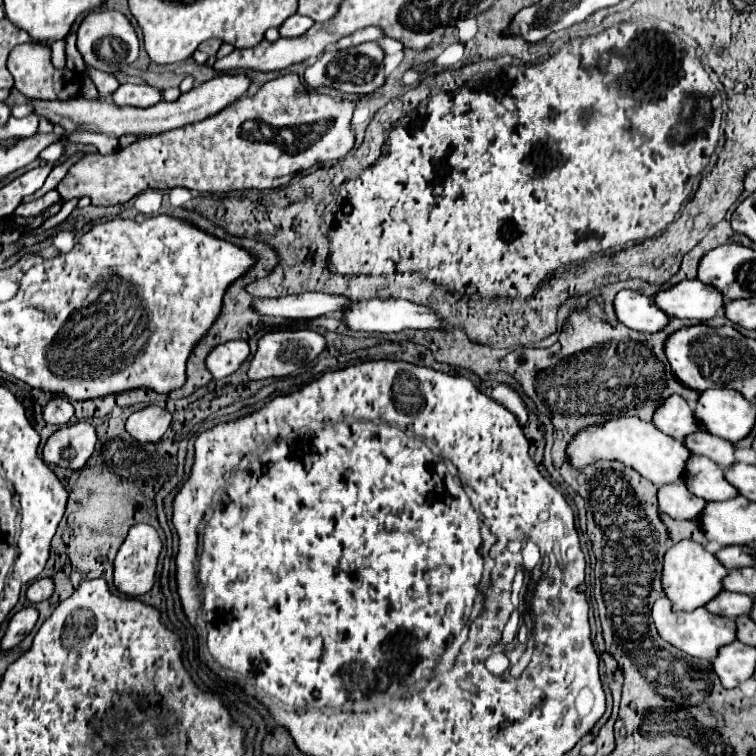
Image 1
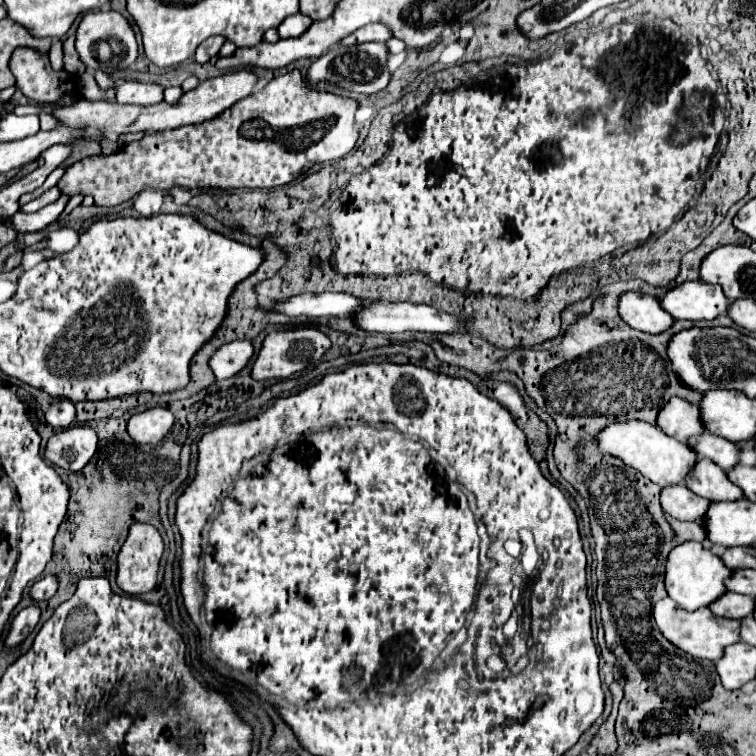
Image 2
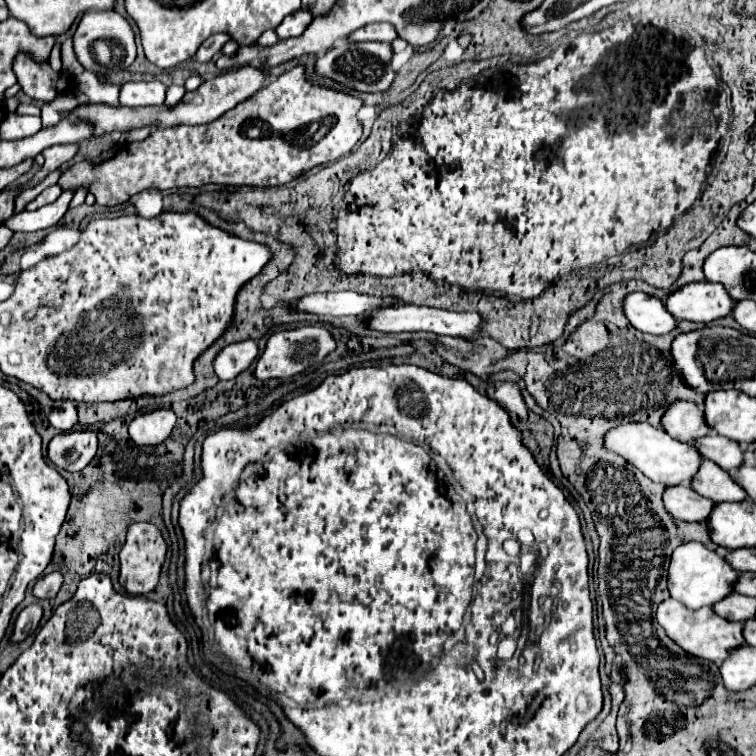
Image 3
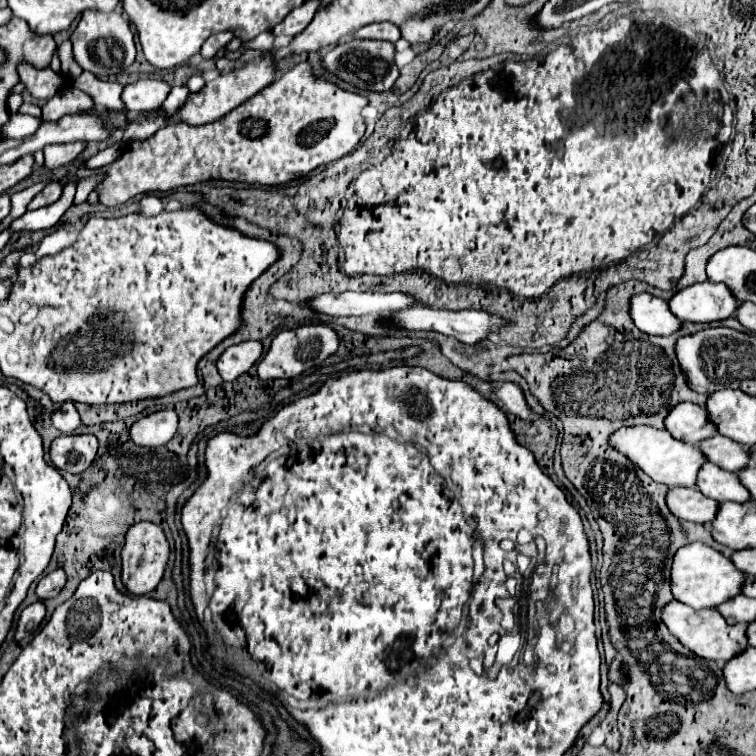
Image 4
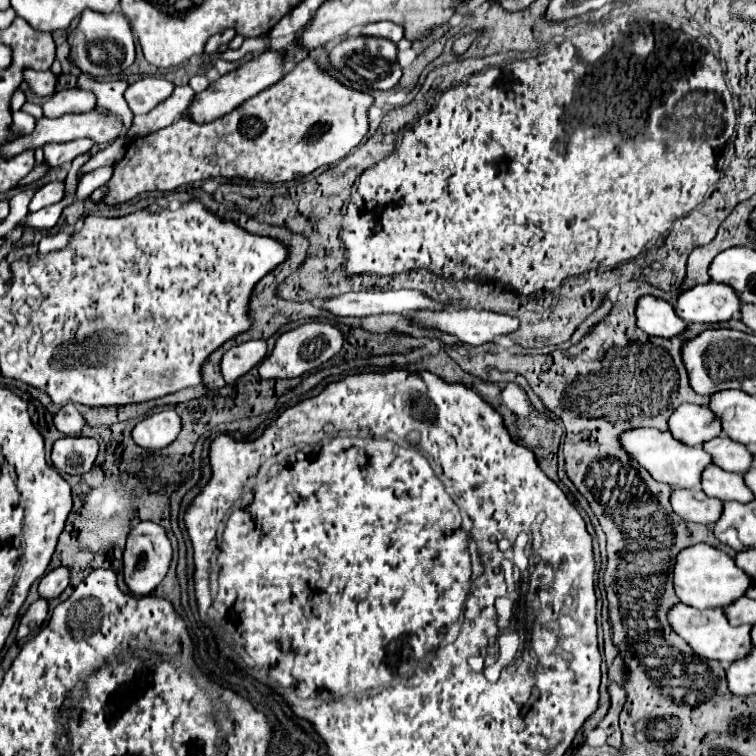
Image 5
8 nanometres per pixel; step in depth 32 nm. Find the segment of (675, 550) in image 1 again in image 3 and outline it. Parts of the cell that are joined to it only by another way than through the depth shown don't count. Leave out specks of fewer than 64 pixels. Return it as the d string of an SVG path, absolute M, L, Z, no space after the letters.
M686 542L672 552L668 566L668 592L686 608L698 610L702 606L712 606L728 596L732 592L732 582L736 580L736 576L738 572L730 568L728 562L714 550L704 548L700 542Z

